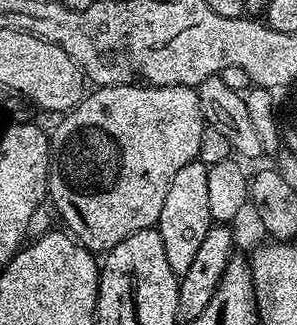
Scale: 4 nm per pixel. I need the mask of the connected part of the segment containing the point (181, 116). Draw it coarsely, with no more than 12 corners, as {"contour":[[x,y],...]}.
{"contour":[[100,86],[50,131],[47,198],[106,252],[199,157],[189,86]]}

